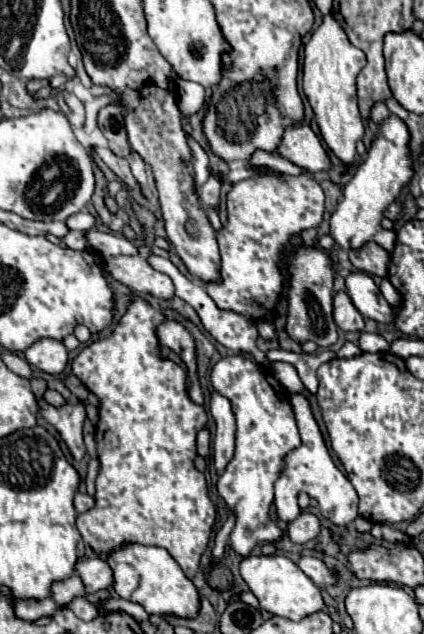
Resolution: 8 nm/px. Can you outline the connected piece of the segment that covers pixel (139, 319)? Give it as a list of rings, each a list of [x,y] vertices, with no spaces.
[[[138,293],[130,295],[130,303],[128,303],[128,309],[126,313],[120,317],[118,325],[114,327],[114,331],[104,337],[104,339],[98,339],[90,345],[86,345],[72,361],[72,373],[88,387],[88,391],[92,391],[100,405],[98,405],[98,411],[100,411],[100,419],[98,419],[98,425],[96,425],[96,447],[98,447],[98,459],[100,459],[100,475],[96,479],[96,507],[86,511],[86,513],[80,513],[78,519],[76,519],[76,525],[78,525],[78,531],[82,533],[82,539],[96,551],[96,553],[110,553],[114,551],[116,547],[120,547],[122,543],[142,543],[142,545],[158,545],[158,547],[164,547],[172,557],[174,561],[180,565],[180,569],[184,571],[184,575],[188,579],[194,579],[198,567],[200,567],[200,557],[202,553],[206,551],[208,547],[208,539],[210,539],[210,533],[212,533],[212,525],[214,525],[214,519],[216,519],[216,509],[208,497],[208,485],[206,485],[206,479],[204,475],[194,467],[194,459],[196,459],[196,433],[206,427],[206,421],[208,421],[208,415],[204,411],[202,405],[196,405],[194,401],[190,401],[188,397],[188,391],[186,391],[186,371],[176,365],[174,361],[170,359],[164,359],[160,355],[160,343],[158,343],[158,335],[156,335],[156,327],[164,323],[164,313],[156,307],[152,307],[144,297],[140,297]]]

